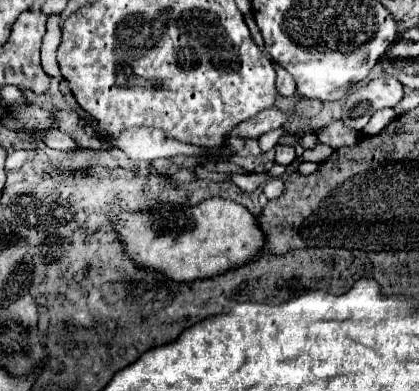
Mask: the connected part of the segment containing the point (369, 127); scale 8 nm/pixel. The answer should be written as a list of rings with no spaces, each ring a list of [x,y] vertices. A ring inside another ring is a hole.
[[[382,108],[382,110],[374,112],[374,116],[372,116],[372,118],[370,118],[370,122],[362,128],[362,132],[364,132],[366,136],[378,134],[382,128],[386,128],[386,126],[388,126],[388,122],[390,122],[394,116],[396,116],[394,108]]]

